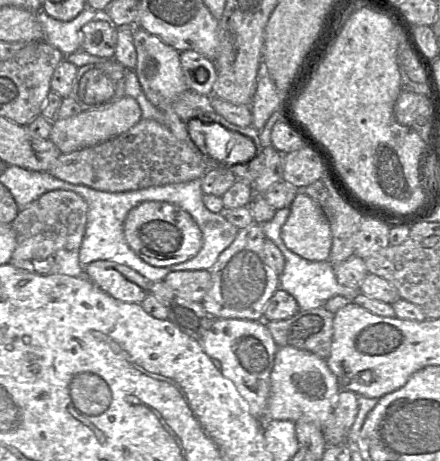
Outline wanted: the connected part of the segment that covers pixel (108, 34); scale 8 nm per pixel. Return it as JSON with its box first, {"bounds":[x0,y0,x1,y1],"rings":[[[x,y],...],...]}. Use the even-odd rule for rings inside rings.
{"bounds":[81,19,117,58],"rings":[[[96,19],[84,25],[81,50],[102,58],[114,58],[116,44],[117,28],[108,19]]]}

